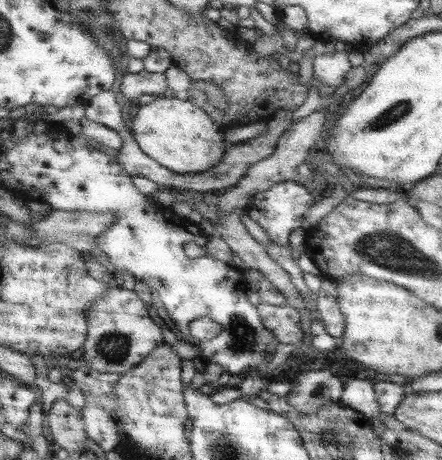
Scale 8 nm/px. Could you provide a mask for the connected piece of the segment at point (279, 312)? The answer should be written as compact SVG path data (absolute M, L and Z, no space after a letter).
M260 301L255 309L263 327L275 337L277 342L293 344L301 342L306 336L304 327L299 323L299 313L293 307L275 306Z

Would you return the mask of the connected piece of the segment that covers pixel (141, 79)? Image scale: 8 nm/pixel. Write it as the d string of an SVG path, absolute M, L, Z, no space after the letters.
M142 70L137 73L124 74L119 84L118 95L133 102L143 94L151 94L154 97L174 96L173 92L167 92L163 73L150 73Z

